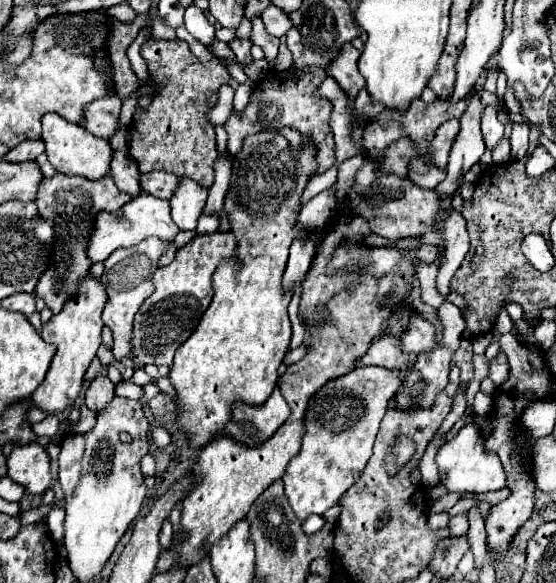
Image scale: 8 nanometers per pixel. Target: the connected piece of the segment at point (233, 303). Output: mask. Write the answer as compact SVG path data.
M296 128L262 130L258 134L246 136L240 152L232 158L232 178L224 196L224 212L230 220L230 232L238 240L236 258L222 260L216 268L212 276L214 300L208 306L208 312L204 312L200 318L196 332L176 350L170 370L172 386L178 392L178 424L190 432L190 444L194 448L206 446L220 430L224 430L230 420L230 406L236 400L258 406L272 394L278 382L278 366L288 352L292 336L286 308L294 294L282 286L282 274L290 244L294 240L308 238L308 230L298 226L298 214L302 208L302 192L316 170L316 148L312 148L312 140L304 138Z

